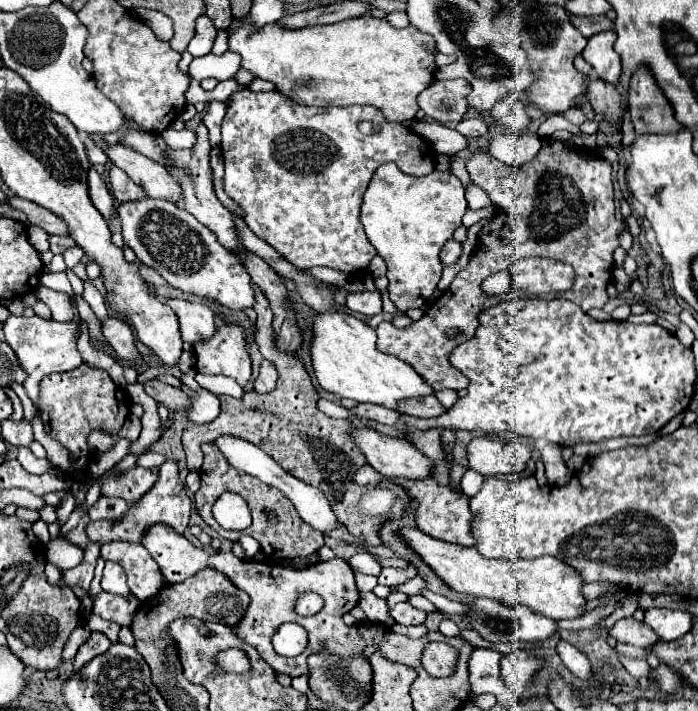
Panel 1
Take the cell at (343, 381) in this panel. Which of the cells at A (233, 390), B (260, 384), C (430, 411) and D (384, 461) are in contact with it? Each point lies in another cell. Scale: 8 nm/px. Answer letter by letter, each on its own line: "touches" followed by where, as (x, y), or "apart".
A: apart
B: apart
C: touches (412, 398)
D: apart

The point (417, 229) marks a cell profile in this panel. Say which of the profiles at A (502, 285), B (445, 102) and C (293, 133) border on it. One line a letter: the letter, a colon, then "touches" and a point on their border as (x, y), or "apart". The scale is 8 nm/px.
A: apart
B: apart
C: touches (366, 190)

